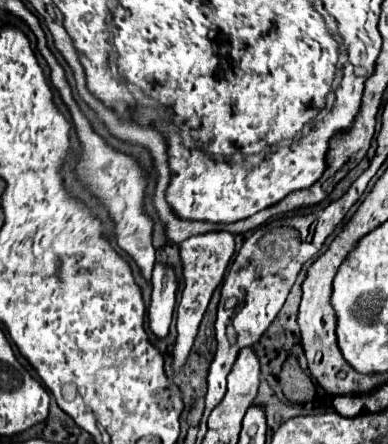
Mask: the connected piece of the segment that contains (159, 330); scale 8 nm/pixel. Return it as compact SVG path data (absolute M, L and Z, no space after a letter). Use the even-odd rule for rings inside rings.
M156 264L152 274L152 302L148 308L150 330L156 338L166 338L176 304L176 276L172 268Z

